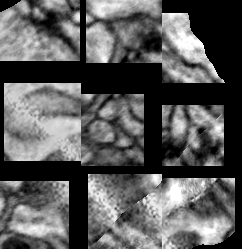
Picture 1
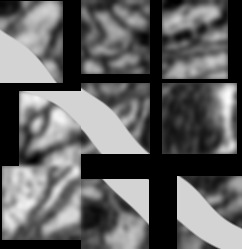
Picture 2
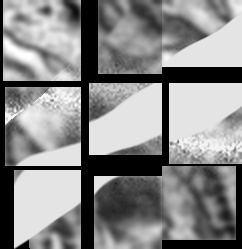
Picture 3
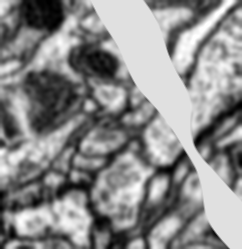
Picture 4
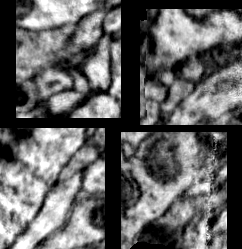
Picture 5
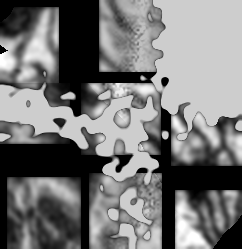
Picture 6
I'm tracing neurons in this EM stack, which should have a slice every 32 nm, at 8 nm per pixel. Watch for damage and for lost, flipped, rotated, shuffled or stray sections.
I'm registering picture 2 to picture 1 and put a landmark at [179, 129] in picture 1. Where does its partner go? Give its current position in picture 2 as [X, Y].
[142, 22]

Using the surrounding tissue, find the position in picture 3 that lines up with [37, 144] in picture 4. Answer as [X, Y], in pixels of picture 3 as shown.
[163, 196]

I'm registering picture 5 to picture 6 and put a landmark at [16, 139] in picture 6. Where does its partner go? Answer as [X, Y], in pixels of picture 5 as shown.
[192, 179]

